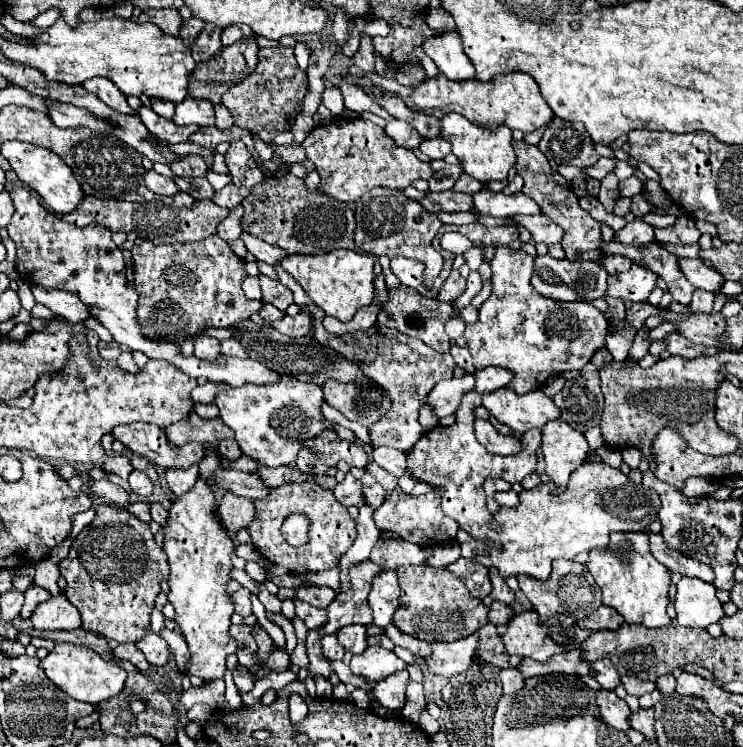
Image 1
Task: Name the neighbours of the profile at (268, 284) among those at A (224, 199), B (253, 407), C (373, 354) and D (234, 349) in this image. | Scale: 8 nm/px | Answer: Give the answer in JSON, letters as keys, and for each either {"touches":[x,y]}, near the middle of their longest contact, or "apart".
{"A":"apart","B":"apart","C":{"touches":[287,288]},"D":"apart"}

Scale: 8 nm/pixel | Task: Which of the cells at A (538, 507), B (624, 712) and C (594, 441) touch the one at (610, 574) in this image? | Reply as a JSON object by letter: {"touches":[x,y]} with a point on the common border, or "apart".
{"A":{"touches":[614,532]},"B":"apart","C":"apart"}

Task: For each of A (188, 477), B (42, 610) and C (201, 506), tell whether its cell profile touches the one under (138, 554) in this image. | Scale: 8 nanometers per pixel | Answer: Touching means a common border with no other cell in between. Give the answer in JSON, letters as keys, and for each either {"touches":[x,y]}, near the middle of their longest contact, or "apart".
{"A":"apart","B":{"touches":[75,608]},"C":{"touches":[167,562]}}

